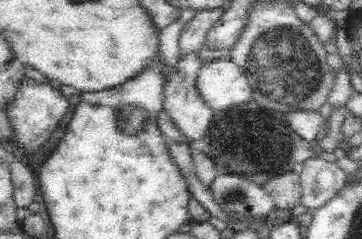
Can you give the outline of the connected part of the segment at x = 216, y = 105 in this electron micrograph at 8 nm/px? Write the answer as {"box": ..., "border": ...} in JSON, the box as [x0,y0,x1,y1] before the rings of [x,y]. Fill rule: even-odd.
{"box":[196,59,253,113],"border":[[[232,59],[203,64],[196,81],[200,98],[214,113],[253,101],[253,88]]]}

